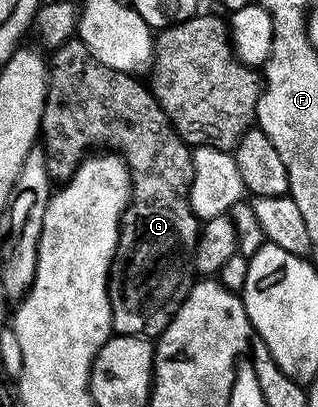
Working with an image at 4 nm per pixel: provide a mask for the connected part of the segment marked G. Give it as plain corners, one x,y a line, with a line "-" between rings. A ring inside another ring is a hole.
79,38
69,39
50,55
48,92
39,138
44,148
46,169
56,181
69,179
93,149
111,149
128,167
132,174
132,197
128,200
124,218
120,220
120,240
116,246
116,258
112,260
112,271
108,275
112,330
117,335
159,337
192,288
201,220
193,213
188,200
194,177
192,148
172,127
151,90
136,79
139,78
135,74
102,65
102,61
95,59

